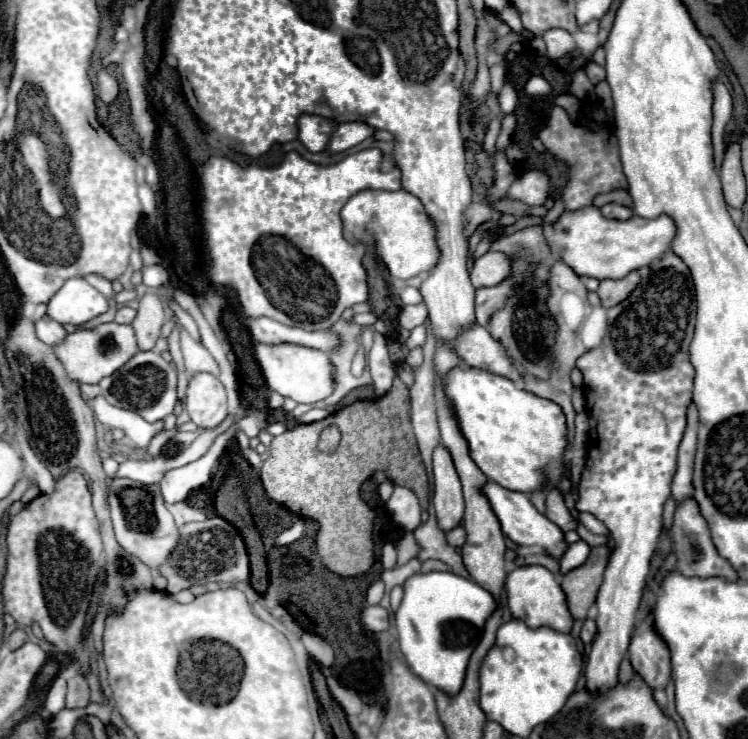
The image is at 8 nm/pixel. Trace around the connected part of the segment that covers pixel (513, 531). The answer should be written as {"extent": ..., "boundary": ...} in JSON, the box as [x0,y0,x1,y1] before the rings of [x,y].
{"extent":[482,482,566,558],"boundary":[[[486,482],[482,486],[482,494],[488,498],[496,518],[500,520],[500,526],[502,526],[502,532],[512,540],[516,542],[518,546],[540,546],[542,550],[546,550],[552,558],[560,558],[562,552],[566,550],[566,542],[564,542],[564,534],[562,530],[552,522],[548,520],[544,514],[540,514],[532,502],[528,500],[528,496],[524,492],[512,492],[512,490],[506,490],[502,486],[498,486],[496,482]]]}

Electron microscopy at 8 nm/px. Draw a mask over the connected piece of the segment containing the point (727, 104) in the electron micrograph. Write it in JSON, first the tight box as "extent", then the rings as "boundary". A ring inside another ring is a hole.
{"extent":[712,80,732,168],"boundary":[[[716,80],[712,86],[714,92],[714,126],[712,126],[712,140],[714,140],[714,158],[716,158],[716,168],[720,168],[720,162],[726,152],[724,144],[724,128],[730,120],[732,114],[732,98],[726,90],[726,86]]]}

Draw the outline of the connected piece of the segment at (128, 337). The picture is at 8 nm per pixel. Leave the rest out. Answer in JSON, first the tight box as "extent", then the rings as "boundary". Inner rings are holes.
{"extent":[54,322,138,384],"boundary":[[[108,322],[92,330],[82,328],[82,330],[68,334],[64,344],[54,346],[54,352],[58,360],[64,364],[72,380],[80,384],[98,384],[102,378],[112,376],[120,366],[124,366],[138,352],[138,346],[136,346],[136,336],[134,336],[132,326]]]}

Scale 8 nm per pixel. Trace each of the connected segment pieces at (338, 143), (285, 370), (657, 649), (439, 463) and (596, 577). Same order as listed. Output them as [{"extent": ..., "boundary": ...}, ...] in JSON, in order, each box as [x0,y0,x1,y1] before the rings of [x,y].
[{"extent":[328,122,374,154],"boundary":[[[344,122],[344,124],[338,124],[336,130],[332,132],[330,140],[328,140],[328,152],[330,154],[344,152],[344,150],[360,144],[362,140],[370,138],[372,134],[374,134],[374,130],[368,124],[362,124],[362,122]]]},{"extent":[254,342,334,404],"boundary":[[[256,342],[254,354],[262,368],[268,388],[282,394],[284,398],[292,398],[292,400],[304,402],[304,404],[314,404],[314,402],[320,402],[332,394],[334,368],[332,368],[326,352],[308,348],[308,346],[288,344],[288,342],[276,344],[276,346],[264,346],[264,344]]]},{"extent":[630,618,670,690],"boundary":[[[644,618],[644,622],[634,630],[630,640],[630,664],[636,674],[652,688],[664,690],[670,682],[670,652],[660,636],[654,632],[652,618]]]},{"extent":[434,446,464,532],"boundary":[[[444,446],[434,450],[434,496],[436,522],[442,532],[456,528],[464,516],[464,498],[452,458]]]},{"extent":[560,546,610,620],"boundary":[[[606,546],[592,548],[588,560],[582,566],[562,576],[560,586],[566,594],[568,610],[574,620],[586,618],[588,608],[594,604],[598,588],[602,584],[602,574],[604,574],[608,556],[610,556],[610,550]]]}]

